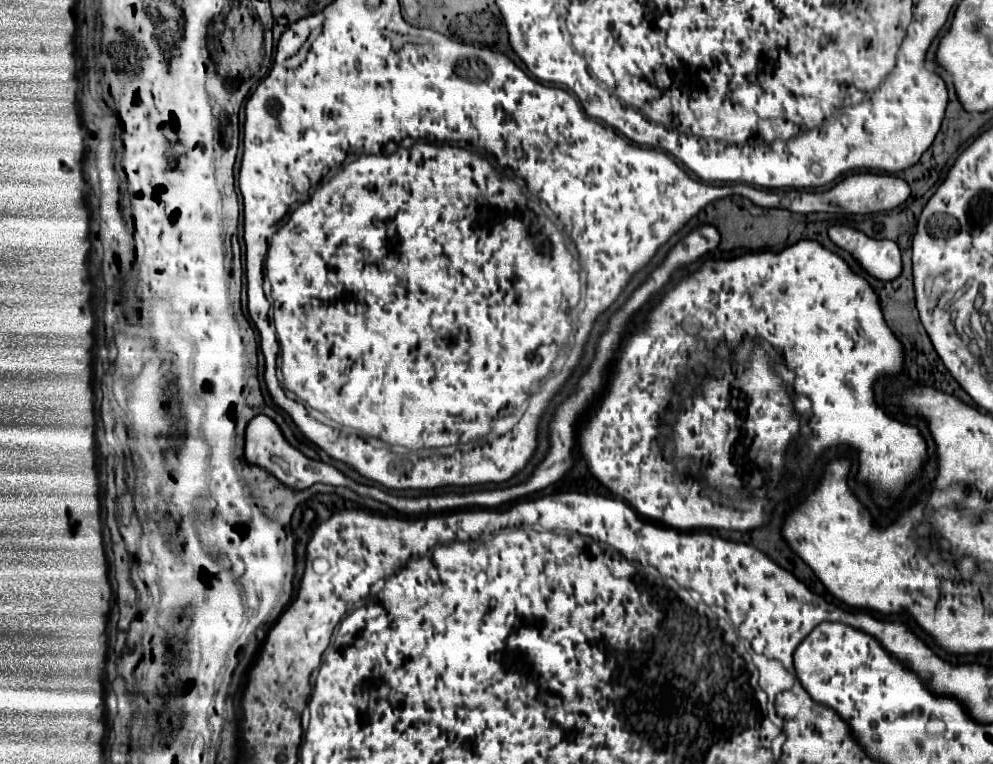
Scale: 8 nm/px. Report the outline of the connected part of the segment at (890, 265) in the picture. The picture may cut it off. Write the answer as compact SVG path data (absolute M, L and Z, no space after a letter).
M849 226L829 228L829 238L835 246L849 252L869 276L881 282L901 276L901 252L893 240L875 240Z

